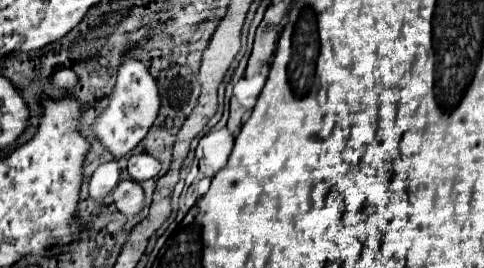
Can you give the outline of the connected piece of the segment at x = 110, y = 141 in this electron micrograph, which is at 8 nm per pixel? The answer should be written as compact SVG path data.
M126 57L120 65L118 81L108 97L108 105L96 117L92 131L96 139L102 143L102 147L108 149L116 159L120 159L142 141L142 137L148 133L148 129L156 119L158 109L160 109L160 99L158 99L158 87L154 77L148 73L148 69L140 61Z

